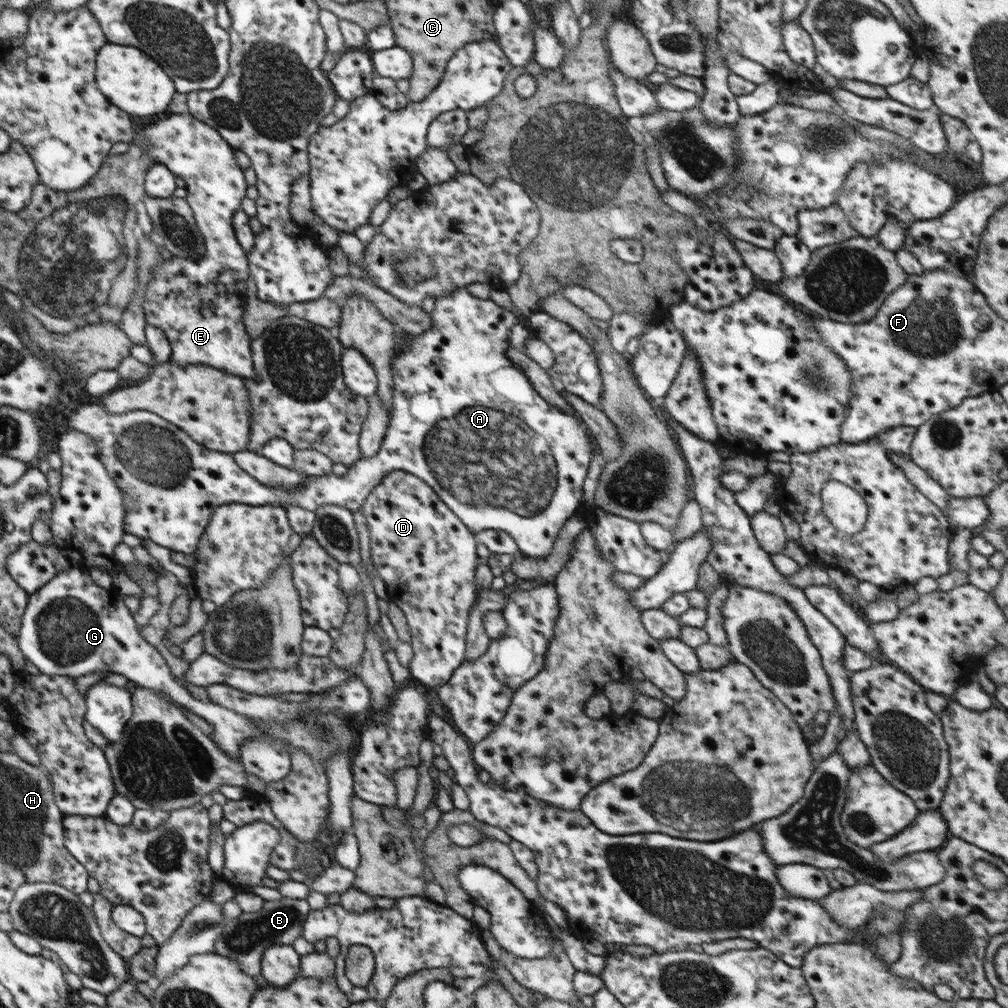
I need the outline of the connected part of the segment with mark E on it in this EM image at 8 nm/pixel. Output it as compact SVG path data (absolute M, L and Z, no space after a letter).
M189 112L170 114L170 118L162 118L156 124L141 126L140 131L146 138L145 154L184 180L186 202L193 209L198 230L206 244L206 255L202 255L200 260L187 260L172 255L168 260L160 259L160 263L152 267L152 277L146 283L143 301L147 324L160 328L164 336L167 336L172 349L172 363L182 366L204 363L249 379L254 376L253 351L250 346L252 338L242 323L242 314L245 310L244 304L247 304L246 282L251 273L248 254L233 226L234 213L241 208L242 200L246 196L244 172L234 158L230 142L209 123L194 118Z

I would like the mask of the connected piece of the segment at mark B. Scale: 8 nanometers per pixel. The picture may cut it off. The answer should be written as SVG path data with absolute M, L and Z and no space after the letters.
M284 897L282 900L265 901L263 907L257 912L243 912L237 918L226 919L222 934L214 941L214 953L226 958L232 958L234 962L238 962L242 966L241 970L246 975L256 978L261 974L261 962L264 951L268 950L268 947L272 945L292 945L297 937L302 936L302 923L306 921L310 911L309 902L306 899L298 900Z

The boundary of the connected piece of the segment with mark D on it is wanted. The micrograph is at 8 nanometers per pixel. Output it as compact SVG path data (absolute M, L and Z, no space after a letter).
M404 470L384 475L368 495L361 511L370 529L373 568L387 586L389 601L404 612L408 622L413 649L410 674L430 689L442 686L466 659L467 625L471 608L476 603L474 582L480 564L475 534L450 511L430 485Z

